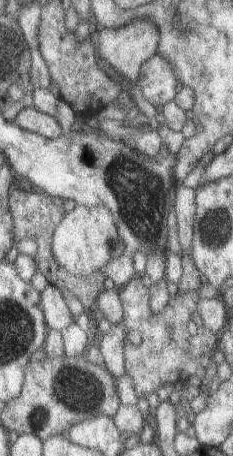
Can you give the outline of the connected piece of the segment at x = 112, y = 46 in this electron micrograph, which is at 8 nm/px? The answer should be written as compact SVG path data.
M143 19L115 29L101 27L95 29L95 51L97 57L101 57L109 67L113 67L119 73L119 77L125 81L125 85L131 87L139 79L139 69L143 61L151 59L155 51L159 51L159 31L151 23L145 23Z

